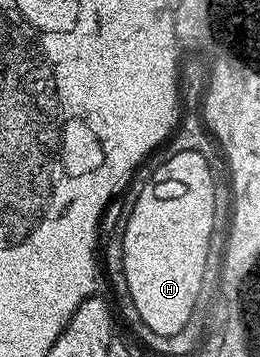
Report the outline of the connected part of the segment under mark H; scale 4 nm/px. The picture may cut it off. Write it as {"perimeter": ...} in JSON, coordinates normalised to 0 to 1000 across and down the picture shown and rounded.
{"perimeter":[[[700,420],[692,434],[673,434],[669,451],[654,451],[654,462],[638,462],[638,473],[623,473],[623,485],[608,485],[608,496],[592,496],[592,507],[577,507],[577,518],[562,518],[562,541],[546,541],[546,563],[531,563],[531,585],[515,585],[512,613],[492,611],[477,633],[469,756],[485,773],[481,818],[488,824],[500,821],[500,843],[515,852],[512,874],[600,938],[669,938],[677,927],[692,927],[712,905],[723,902],[742,852],[754,846],[754,826],[765,824],[769,810],[781,804],[762,787],[762,776],[777,776],[777,720],[792,720],[792,667],[815,639],[808,490],[792,476],[785,434],[750,434],[742,423]]]}

